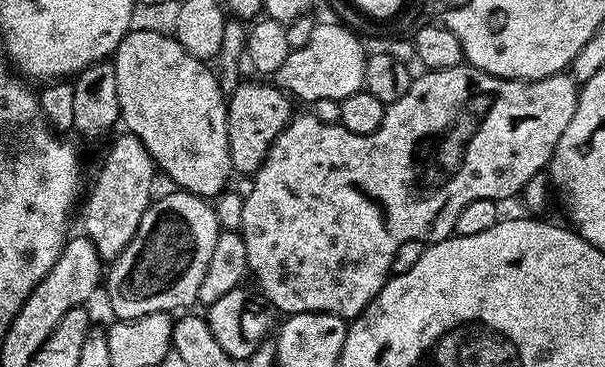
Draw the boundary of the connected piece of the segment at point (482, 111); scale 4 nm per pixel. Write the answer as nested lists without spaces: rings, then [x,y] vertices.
[[[461,64],[454,68],[446,68],[445,70],[429,70],[421,73],[420,75],[413,77],[410,88],[406,92],[406,96],[402,96],[402,100],[397,102],[387,103],[384,111],[384,119],[382,124],[374,132],[369,134],[355,134],[346,129],[345,126],[332,122],[320,122],[320,118],[316,114],[300,114],[297,113],[286,124],[286,128],[283,132],[272,141],[272,147],[268,149],[268,154],[264,157],[264,162],[256,169],[254,177],[251,179],[252,191],[244,198],[244,207],[240,210],[240,226],[238,225],[238,232],[244,238],[246,244],[246,256],[248,257],[248,269],[251,277],[256,277],[256,282],[260,285],[262,293],[268,297],[267,305],[273,306],[276,310],[281,310],[281,315],[287,316],[290,314],[305,314],[306,312],[314,312],[315,314],[333,314],[339,318],[345,320],[351,320],[359,316],[366,307],[374,300],[374,296],[378,296],[378,292],[384,286],[384,283],[388,281],[392,274],[392,257],[394,252],[398,252],[398,248],[402,248],[402,244],[406,244],[406,240],[418,240],[425,244],[431,244],[433,242],[441,242],[443,238],[453,237],[452,229],[454,228],[454,220],[458,220],[458,212],[462,212],[462,208],[466,208],[466,204],[471,204],[473,200],[501,200],[500,198],[512,198],[523,191],[524,186],[530,179],[537,177],[547,167],[551,161],[554,148],[558,144],[558,140],[562,140],[562,132],[566,132],[566,124],[570,124],[570,120],[574,120],[576,115],[576,105],[580,103],[580,90],[578,89],[578,83],[571,73],[561,72],[558,74],[551,74],[545,78],[495,78],[492,74],[482,72],[476,66],[469,66],[467,64]]]

